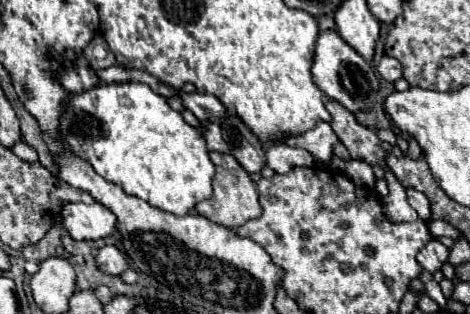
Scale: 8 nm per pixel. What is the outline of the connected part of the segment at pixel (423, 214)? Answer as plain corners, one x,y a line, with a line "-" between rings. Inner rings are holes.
407,188
407,196
409,196
409,204
417,210
419,218
425,220
425,222
429,222
431,220
431,206
429,206
427,196
421,194
421,192
417,192
417,190
413,190
413,188

